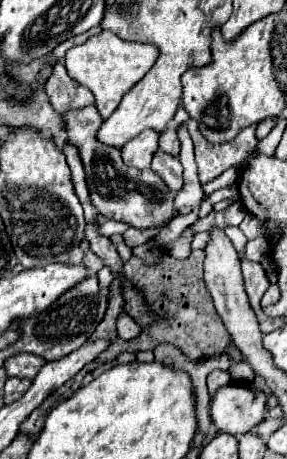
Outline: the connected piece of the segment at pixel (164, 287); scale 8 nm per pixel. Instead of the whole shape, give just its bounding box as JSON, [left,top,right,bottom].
[85,251,231,369]

